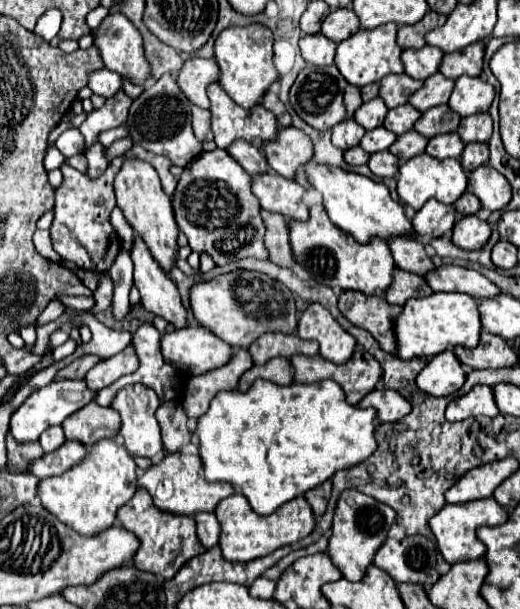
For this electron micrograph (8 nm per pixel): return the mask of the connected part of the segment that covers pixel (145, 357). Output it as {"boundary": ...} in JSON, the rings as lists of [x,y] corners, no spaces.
{"boundary":[[[142,323],[142,325],[136,329],[134,337],[132,337],[132,347],[134,347],[134,351],[136,351],[136,355],[138,355],[138,361],[140,361],[138,371],[134,371],[134,373],[128,375],[128,377],[122,377],[122,379],[118,379],[116,383],[112,383],[110,387],[104,387],[102,391],[98,391],[96,403],[102,405],[102,407],[108,407],[108,405],[112,403],[112,399],[114,399],[114,395],[116,395],[118,389],[122,389],[122,387],[126,387],[126,385],[134,385],[134,383],[142,383],[142,385],[154,389],[154,391],[158,393],[160,401],[180,399],[184,381],[182,381],[182,377],[176,373],[176,369],[162,359],[162,353],[160,353],[160,333],[158,333],[158,329],[156,329],[152,323]]]}

